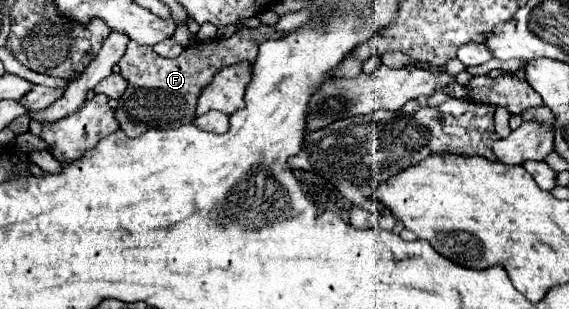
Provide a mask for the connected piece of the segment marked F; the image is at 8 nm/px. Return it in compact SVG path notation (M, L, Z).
M258 25L256 29L242 27L228 39L214 39L208 43L194 41L174 59L160 57L150 45L130 41L124 57L118 63L122 67L120 75L128 81L128 89L118 99L118 107L114 111L120 129L128 137L136 137L148 129L172 129L192 123L196 119L198 93L212 81L214 73L240 59L254 63L258 45L270 37L280 37L280 33L268 25Z

